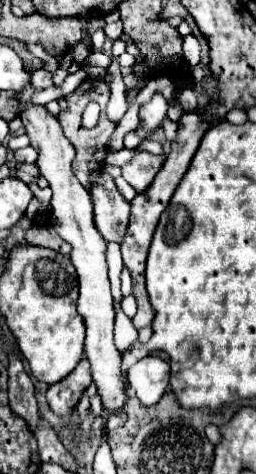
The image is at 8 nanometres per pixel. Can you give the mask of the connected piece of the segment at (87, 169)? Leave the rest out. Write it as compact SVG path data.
M81 83L81 87L77 87L73 93L69 93L69 95L65 97L65 101L67 101L67 109L59 113L59 123L61 123L61 127L63 127L65 137L71 141L71 145L73 145L75 151L77 151L75 161L73 161L73 173L75 173L75 177L89 189L89 175L91 175L91 171L101 169L103 163L105 163L103 159L105 159L105 155L107 155L107 139L109 139L111 133L115 131L115 123L111 123L111 121L107 119L107 115L105 115L105 105L107 105L107 103L101 103L101 117L99 117L99 123L97 123L93 129L83 129L83 125L81 125L81 113L83 113L83 109L85 109L83 105L87 105L87 103L91 101L91 93L85 91L85 83Z

